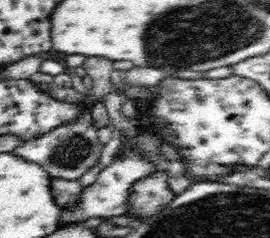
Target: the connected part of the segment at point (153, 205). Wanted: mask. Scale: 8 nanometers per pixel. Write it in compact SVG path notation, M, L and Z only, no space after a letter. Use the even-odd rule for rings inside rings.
M164 171L152 174L146 180L136 182L130 194L130 212L138 217L148 218L168 206L174 198L168 188L168 176Z

